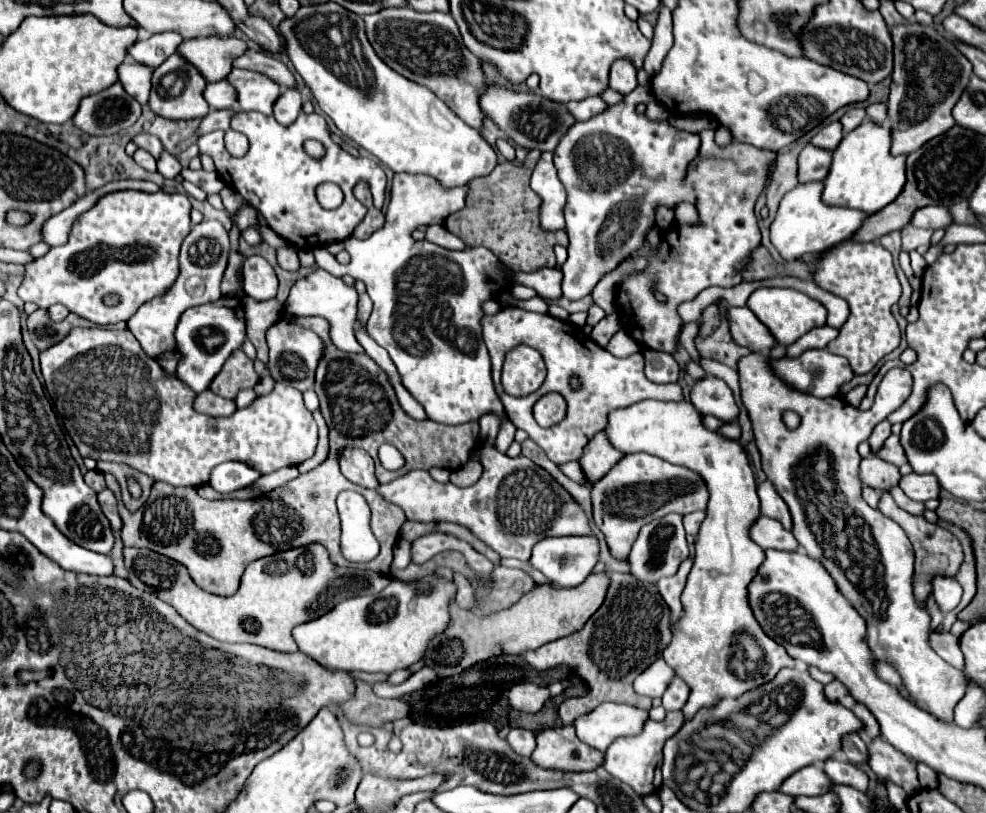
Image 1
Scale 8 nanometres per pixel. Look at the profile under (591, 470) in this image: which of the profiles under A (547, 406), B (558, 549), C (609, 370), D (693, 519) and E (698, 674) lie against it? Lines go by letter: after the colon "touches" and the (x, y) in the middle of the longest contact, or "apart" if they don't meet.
A: apart
B: apart
C: touches (587, 443)
D: apart
E: touches (611, 444)

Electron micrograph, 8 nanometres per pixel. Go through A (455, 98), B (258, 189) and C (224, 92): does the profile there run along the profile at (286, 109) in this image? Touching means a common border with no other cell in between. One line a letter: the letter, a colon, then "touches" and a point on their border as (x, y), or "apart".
A: apart
B: touches (285, 125)
C: apart

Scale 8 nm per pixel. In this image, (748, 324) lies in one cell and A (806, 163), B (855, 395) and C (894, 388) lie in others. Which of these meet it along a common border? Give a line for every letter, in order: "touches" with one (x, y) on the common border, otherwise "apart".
A: apart
B: apart
C: touches (760, 351)

